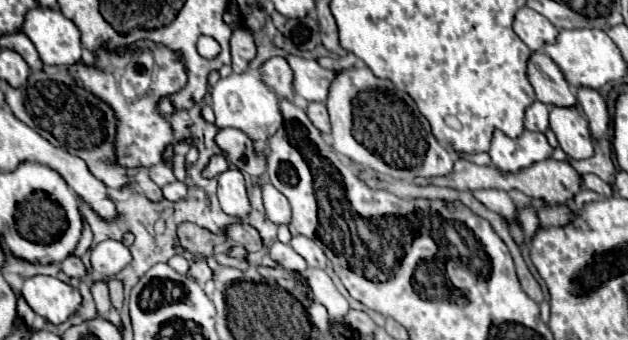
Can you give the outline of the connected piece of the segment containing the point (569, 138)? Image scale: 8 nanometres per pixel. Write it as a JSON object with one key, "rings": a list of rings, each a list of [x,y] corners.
{"rings":[[[579,106],[573,108],[551,108],[549,114],[551,130],[555,132],[559,146],[571,160],[591,158],[595,154],[595,140],[589,130],[589,120],[581,116]]]}

